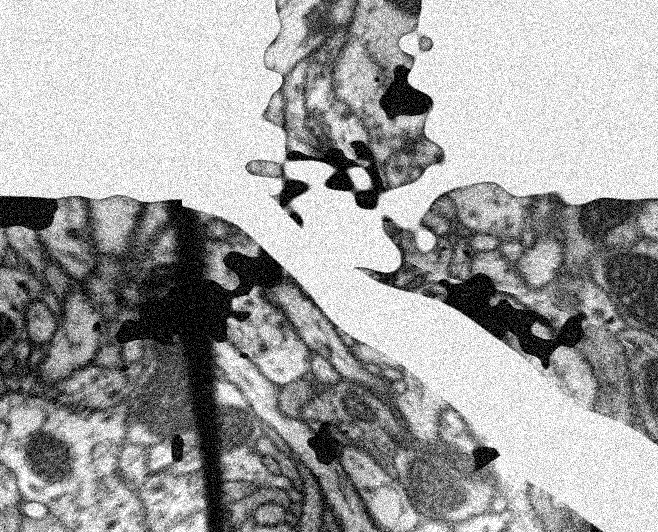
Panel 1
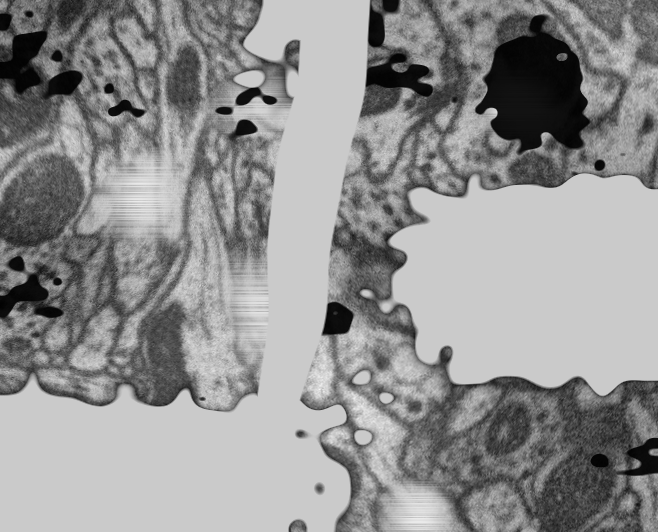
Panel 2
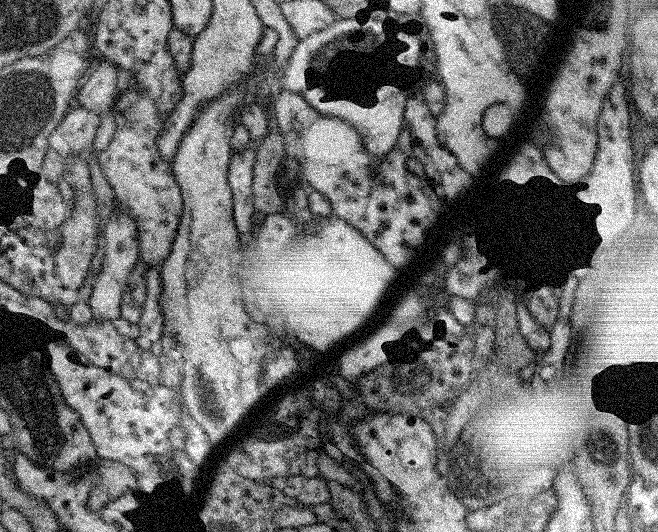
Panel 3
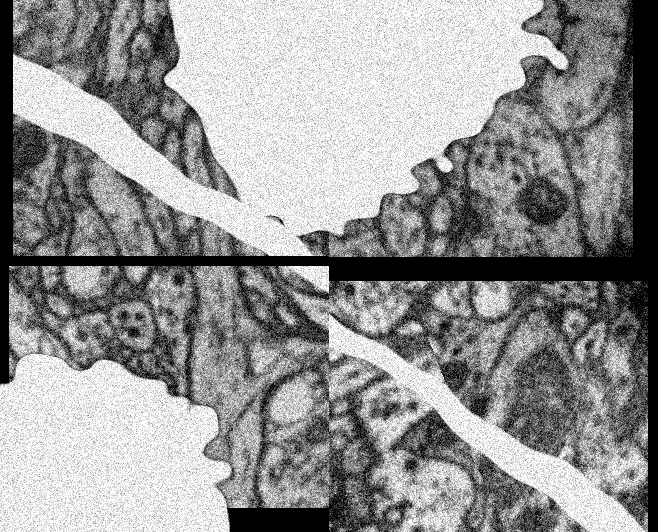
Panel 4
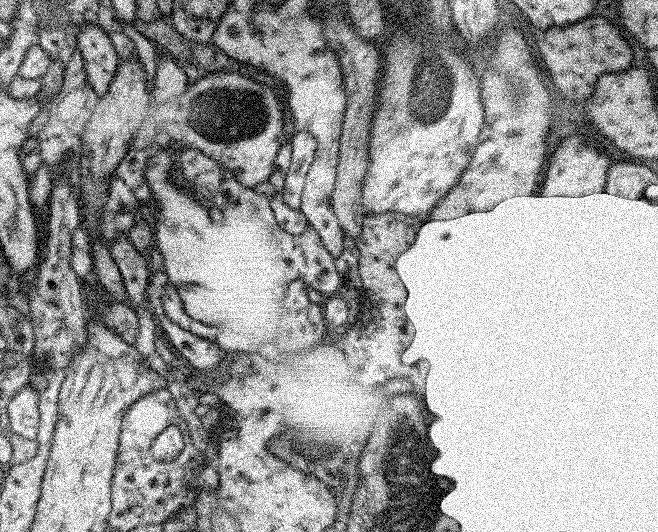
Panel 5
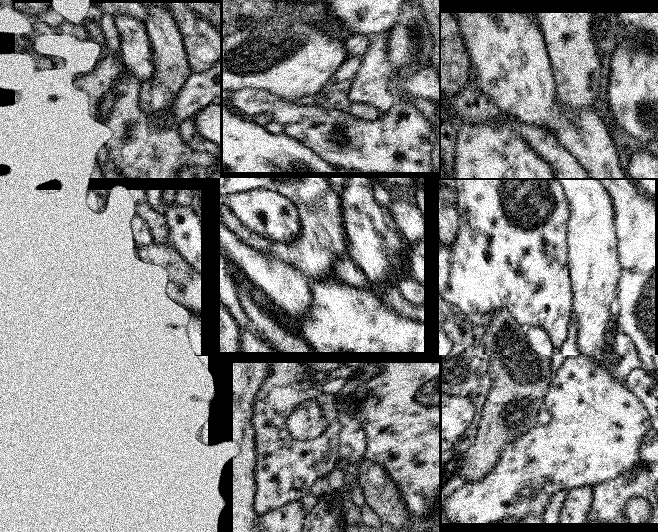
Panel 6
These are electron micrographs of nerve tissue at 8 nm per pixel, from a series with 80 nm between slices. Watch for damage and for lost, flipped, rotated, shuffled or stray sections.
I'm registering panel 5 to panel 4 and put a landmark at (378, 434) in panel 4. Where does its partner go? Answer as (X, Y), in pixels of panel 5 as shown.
(244, 431)

